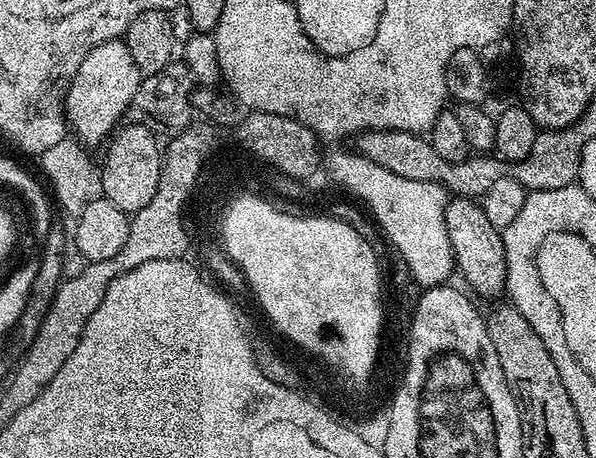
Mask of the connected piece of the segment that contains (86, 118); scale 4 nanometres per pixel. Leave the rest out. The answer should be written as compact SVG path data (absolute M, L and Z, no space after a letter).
M124 38L95 45L95 49L83 57L83 65L79 65L75 77L69 83L69 92L65 94L65 122L72 134L85 145L104 144L122 122L120 119L126 118L133 106L142 78L139 65L135 65L131 49L127 49Z

